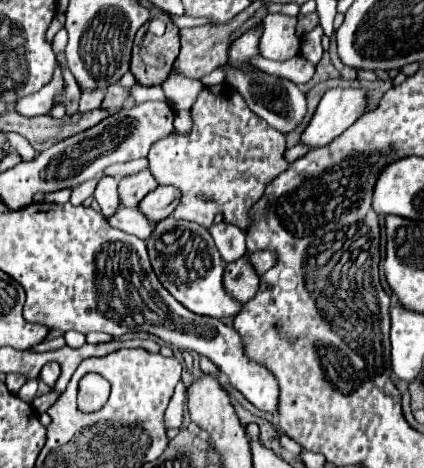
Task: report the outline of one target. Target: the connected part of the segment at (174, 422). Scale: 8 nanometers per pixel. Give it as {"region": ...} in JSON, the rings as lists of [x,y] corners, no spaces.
{"region":[[[180,381],[174,389],[174,395],[170,399],[170,405],[164,413],[166,429],[178,429],[182,425],[182,407],[184,407],[184,383]]]}

